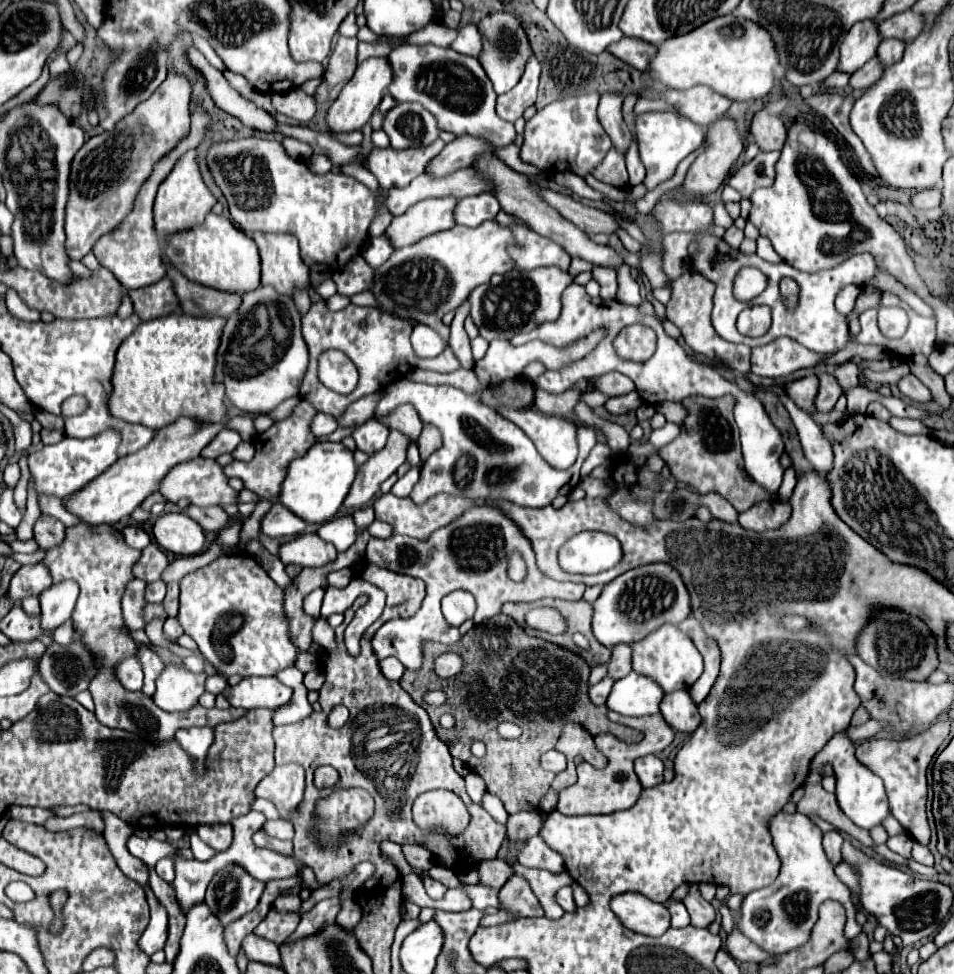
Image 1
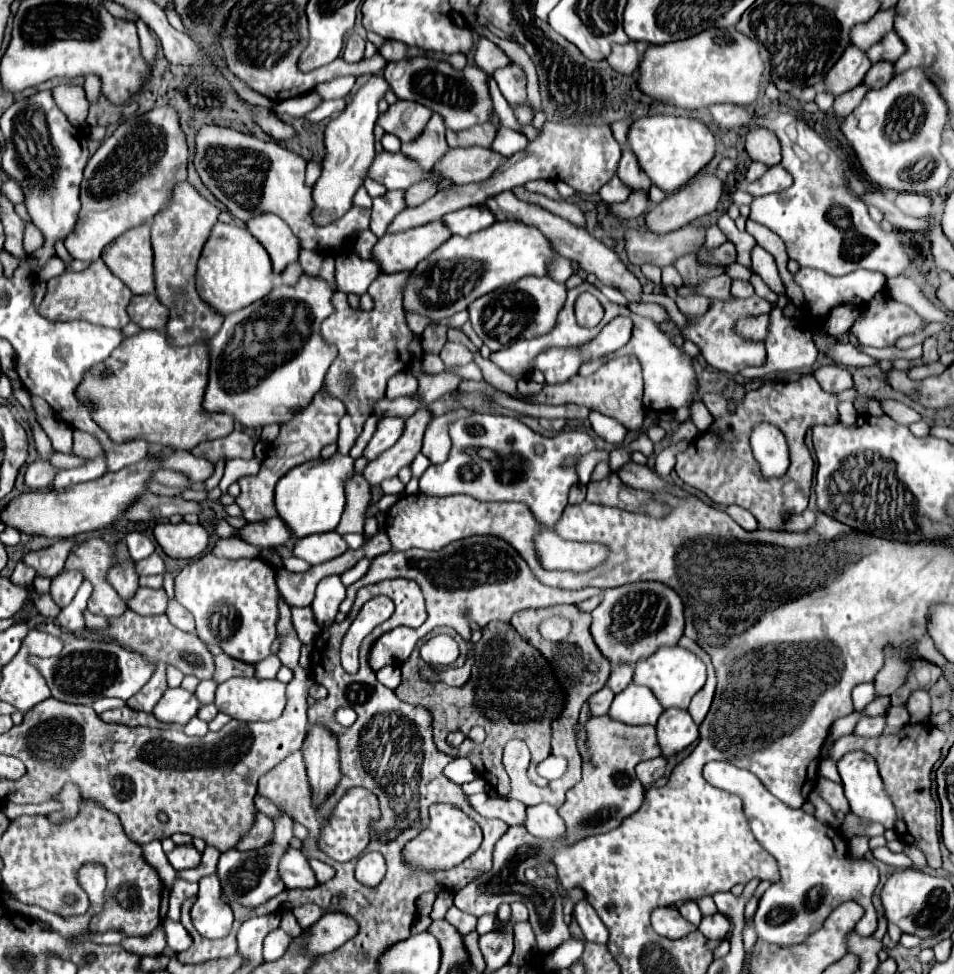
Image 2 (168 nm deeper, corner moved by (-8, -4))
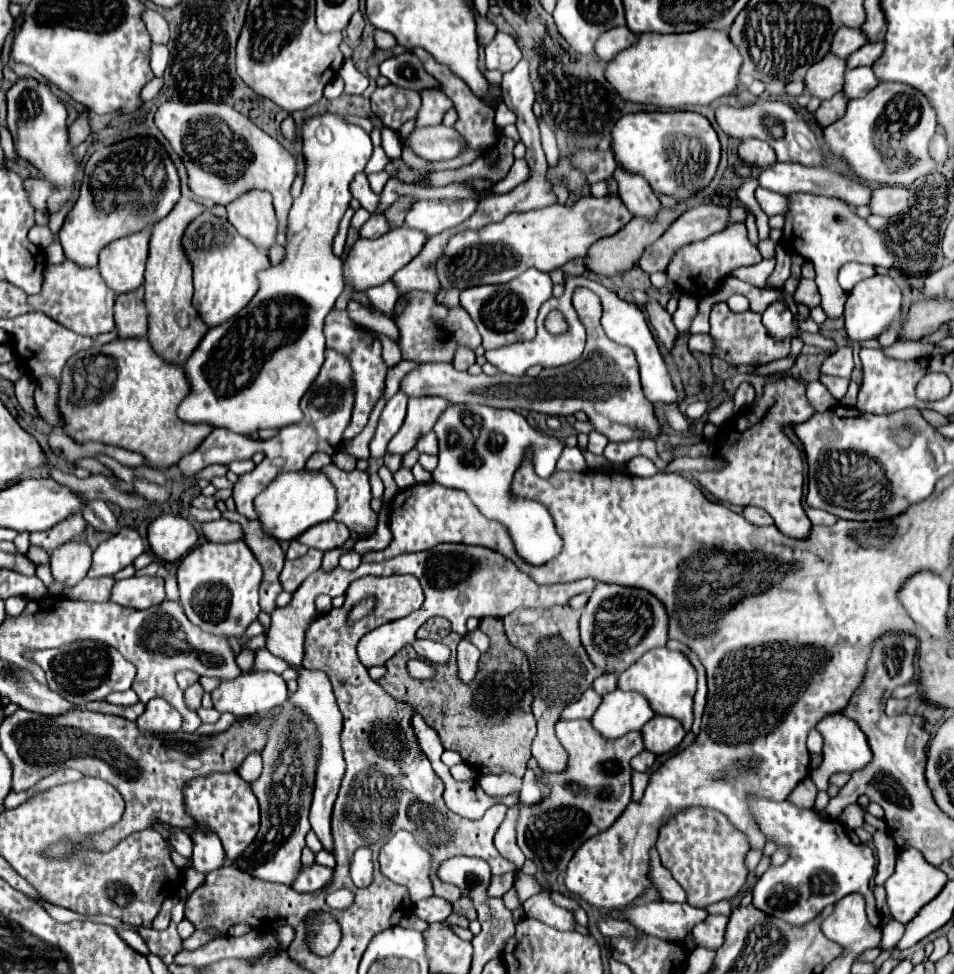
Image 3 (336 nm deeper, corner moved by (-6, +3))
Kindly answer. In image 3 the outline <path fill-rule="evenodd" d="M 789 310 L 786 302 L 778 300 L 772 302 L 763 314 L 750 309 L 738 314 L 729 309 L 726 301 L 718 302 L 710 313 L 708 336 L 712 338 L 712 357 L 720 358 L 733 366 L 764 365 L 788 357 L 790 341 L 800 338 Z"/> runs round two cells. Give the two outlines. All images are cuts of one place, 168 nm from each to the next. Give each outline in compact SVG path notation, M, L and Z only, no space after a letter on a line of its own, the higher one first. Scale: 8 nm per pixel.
M778 300L772 302L762 314L762 323L771 339L776 343L790 342L799 337L799 330L795 328L792 313L786 302Z
M726 301L718 302L711 309L708 336L712 338L712 357L720 358L733 366L769 364L790 354L790 342L776 343L776 340L768 335L762 323L762 314L750 309L735 313L729 309Z

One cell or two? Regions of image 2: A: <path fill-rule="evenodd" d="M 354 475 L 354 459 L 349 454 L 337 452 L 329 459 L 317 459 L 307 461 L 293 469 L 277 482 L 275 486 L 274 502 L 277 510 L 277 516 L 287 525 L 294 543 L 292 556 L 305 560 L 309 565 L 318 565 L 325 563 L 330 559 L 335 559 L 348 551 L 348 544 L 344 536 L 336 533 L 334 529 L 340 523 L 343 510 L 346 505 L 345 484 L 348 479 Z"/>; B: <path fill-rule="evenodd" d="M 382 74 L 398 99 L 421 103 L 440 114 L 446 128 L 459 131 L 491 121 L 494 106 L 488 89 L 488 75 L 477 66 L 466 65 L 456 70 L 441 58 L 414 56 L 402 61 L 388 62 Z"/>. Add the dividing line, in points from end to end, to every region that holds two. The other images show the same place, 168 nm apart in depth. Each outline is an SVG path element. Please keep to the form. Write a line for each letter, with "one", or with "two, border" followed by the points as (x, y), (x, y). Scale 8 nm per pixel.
A: two, border (333, 530), (307, 534), (293, 541)
B: one

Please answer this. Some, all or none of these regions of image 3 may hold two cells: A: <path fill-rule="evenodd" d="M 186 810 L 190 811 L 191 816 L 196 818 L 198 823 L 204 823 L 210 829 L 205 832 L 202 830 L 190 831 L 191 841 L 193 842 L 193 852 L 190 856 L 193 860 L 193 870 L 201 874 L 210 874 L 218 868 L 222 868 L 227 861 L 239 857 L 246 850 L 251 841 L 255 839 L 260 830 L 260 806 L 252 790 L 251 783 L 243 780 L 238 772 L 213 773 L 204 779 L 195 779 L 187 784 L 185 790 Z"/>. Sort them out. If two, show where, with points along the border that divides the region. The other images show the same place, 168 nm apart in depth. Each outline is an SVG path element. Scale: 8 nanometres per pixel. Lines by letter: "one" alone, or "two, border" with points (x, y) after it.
A: two, border (210, 831), (220, 839), (220, 844), (227, 860)

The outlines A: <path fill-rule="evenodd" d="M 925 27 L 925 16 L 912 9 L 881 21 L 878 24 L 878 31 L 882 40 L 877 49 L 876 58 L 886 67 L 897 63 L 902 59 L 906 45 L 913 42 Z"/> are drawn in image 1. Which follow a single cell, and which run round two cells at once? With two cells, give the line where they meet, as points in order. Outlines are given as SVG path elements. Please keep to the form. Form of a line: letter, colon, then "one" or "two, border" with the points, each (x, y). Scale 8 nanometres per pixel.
A: two, border (882, 39), (895, 37), (907, 43)

